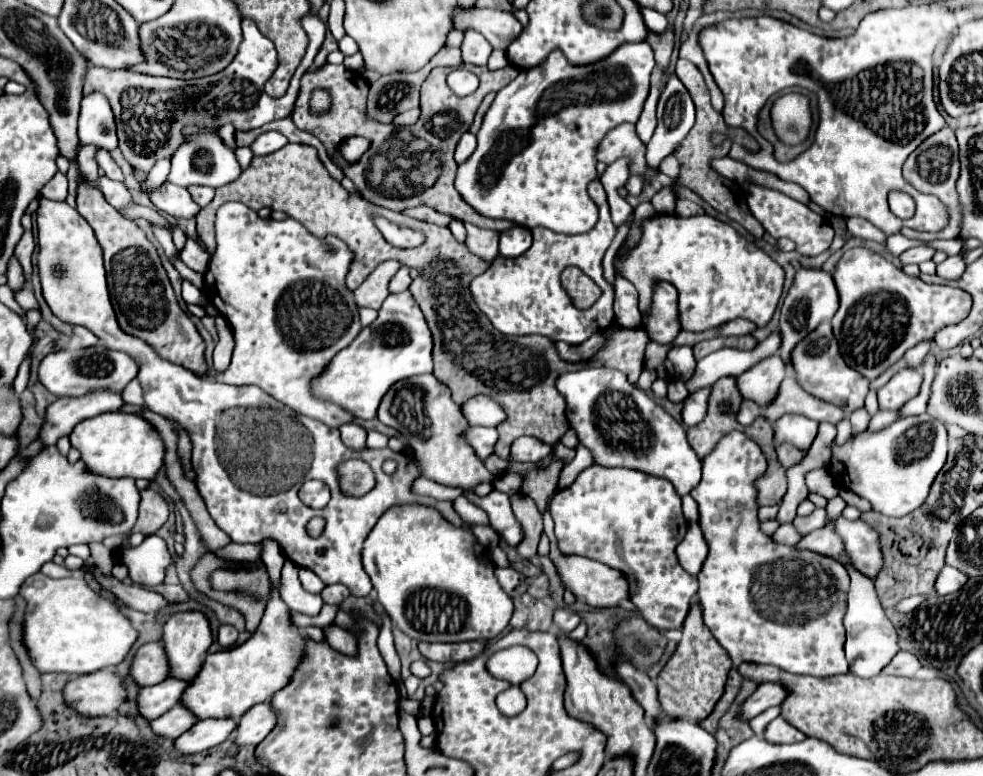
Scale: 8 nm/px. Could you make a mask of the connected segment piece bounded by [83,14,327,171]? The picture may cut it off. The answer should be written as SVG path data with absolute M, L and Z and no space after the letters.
M315 14L303 17L301 25L309 35L309 51L305 53L299 69L295 71L287 93L279 99L269 97L263 89L265 81L273 75L277 67L275 47L273 43L269 43L269 39L261 35L255 21L251 19L243 19L243 43L239 45L239 53L235 61L217 75L179 81L167 77L149 77L133 71L109 71L103 67L89 67L83 95L99 91L107 97L117 119L119 149L135 169L149 171L157 159L171 157L177 151L177 147L183 143L183 135L181 135L183 125L195 123L203 127L221 127L225 123L233 123L235 129L249 131L265 123L289 117L299 93L299 79L313 63L327 31L321 17Z

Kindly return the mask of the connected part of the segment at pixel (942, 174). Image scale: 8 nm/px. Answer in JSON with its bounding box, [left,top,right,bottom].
[903,127,963,239]

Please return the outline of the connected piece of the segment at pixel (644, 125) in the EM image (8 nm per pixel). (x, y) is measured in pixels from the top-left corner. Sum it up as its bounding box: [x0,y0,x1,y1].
[637,67,665,143]

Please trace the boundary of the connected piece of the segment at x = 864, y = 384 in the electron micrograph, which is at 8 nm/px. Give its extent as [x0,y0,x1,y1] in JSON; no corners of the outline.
[793,323,869,415]

